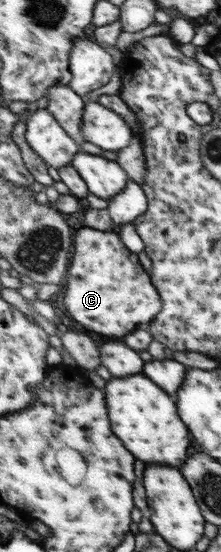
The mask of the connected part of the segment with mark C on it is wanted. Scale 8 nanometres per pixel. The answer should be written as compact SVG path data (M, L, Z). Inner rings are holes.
M86 225L77 233L76 255L70 265L68 291L64 297L66 309L70 305L70 315L90 331L116 337L124 337L140 325L156 319L162 311L160 293L138 255L122 243L121 235L96 231Z

